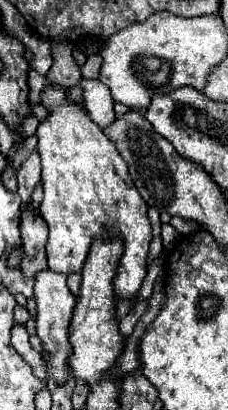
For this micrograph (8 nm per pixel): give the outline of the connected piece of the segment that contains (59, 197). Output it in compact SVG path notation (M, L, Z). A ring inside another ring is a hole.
M48 85L42 89L40 105L48 111L46 119L40 121L36 129L36 151L40 155L42 163L42 187L44 187L44 199L40 205L40 215L46 221L50 235L48 235L48 267L52 271L60 271L64 275L68 273L80 273L88 249L96 237L104 237L106 231L116 231L124 237L124 255L122 263L118 267L118 275L114 277L114 291L118 297L132 299L136 291L140 289L144 277L146 277L146 257L148 257L148 245L152 239L150 233L150 221L148 221L148 207L144 199L140 197L138 189L134 187L134 181L130 179L128 165L120 157L114 143L102 133L98 123L94 123L86 111L86 107L78 101L72 101L68 97L68 89L62 85Z

